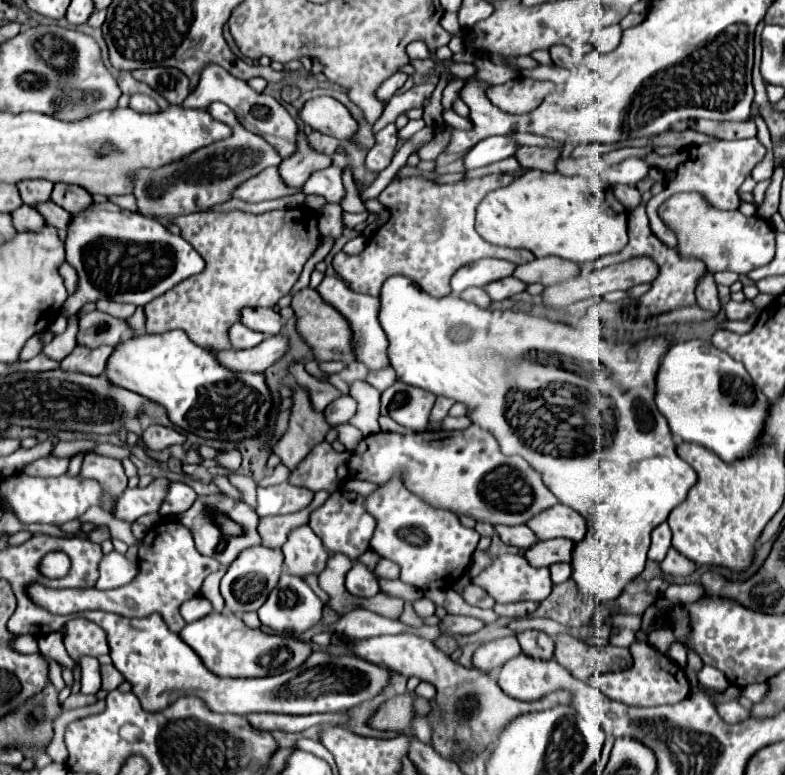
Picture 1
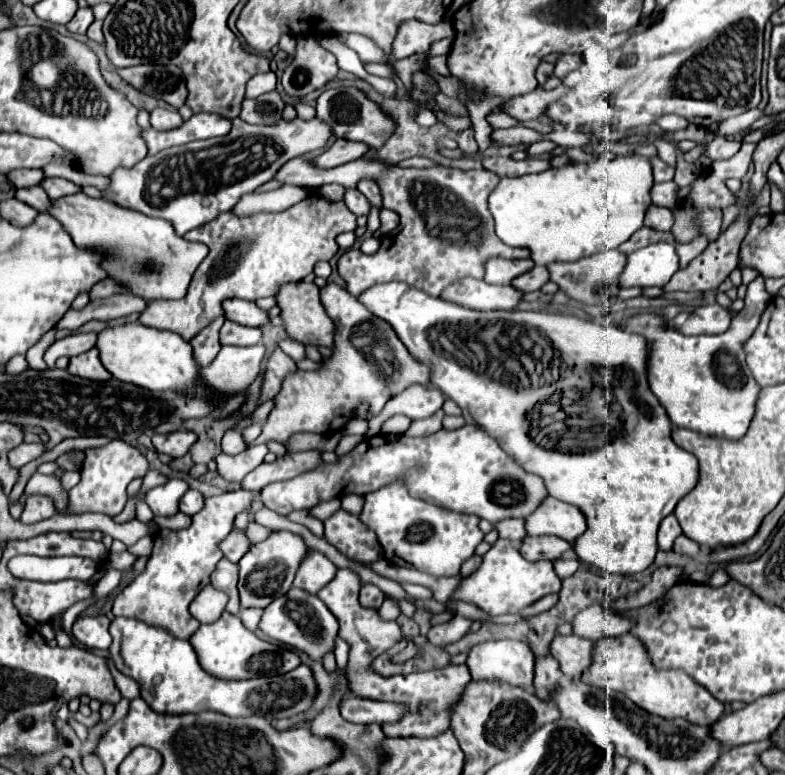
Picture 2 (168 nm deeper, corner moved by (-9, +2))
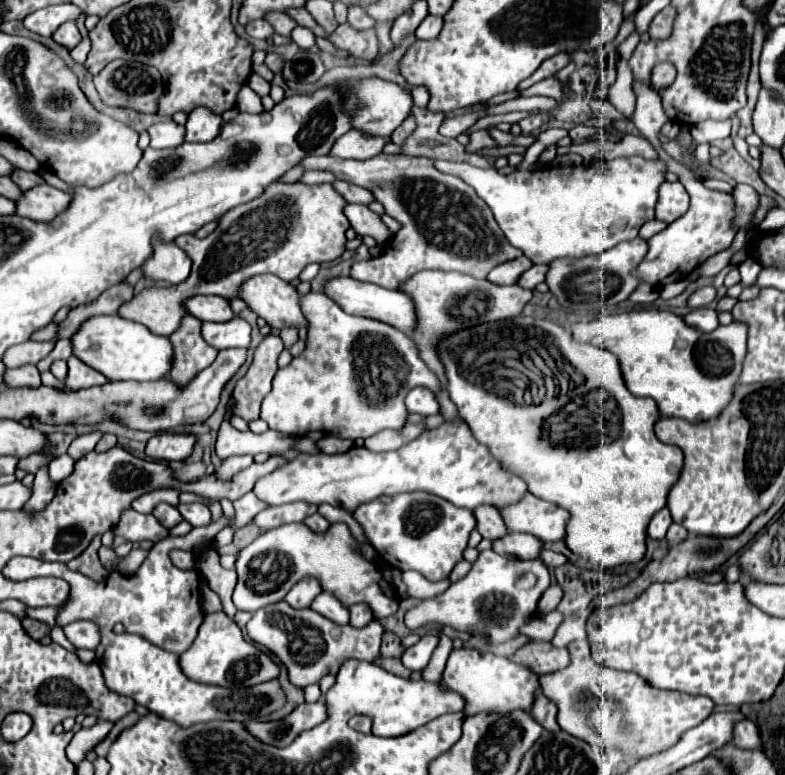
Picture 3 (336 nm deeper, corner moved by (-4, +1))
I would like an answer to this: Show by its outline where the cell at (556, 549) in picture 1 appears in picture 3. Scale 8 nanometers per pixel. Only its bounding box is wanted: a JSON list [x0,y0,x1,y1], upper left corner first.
[494,533,542,559]

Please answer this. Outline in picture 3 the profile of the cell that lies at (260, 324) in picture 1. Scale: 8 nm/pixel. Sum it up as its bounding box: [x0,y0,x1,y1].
[186,295,234,321]

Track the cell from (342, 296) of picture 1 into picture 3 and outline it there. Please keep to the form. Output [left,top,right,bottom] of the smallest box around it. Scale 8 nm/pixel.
[260,293,438,441]

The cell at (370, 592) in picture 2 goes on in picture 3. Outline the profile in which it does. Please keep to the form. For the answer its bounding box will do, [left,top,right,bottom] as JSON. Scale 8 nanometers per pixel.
[350,603,374,627]

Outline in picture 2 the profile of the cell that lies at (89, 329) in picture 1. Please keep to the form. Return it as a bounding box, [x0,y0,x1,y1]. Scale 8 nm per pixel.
[45,334,97,368]

